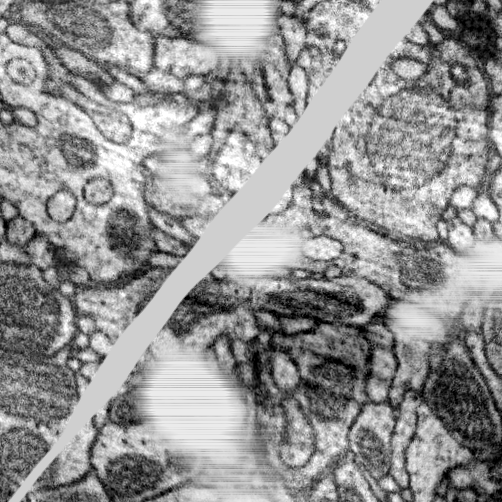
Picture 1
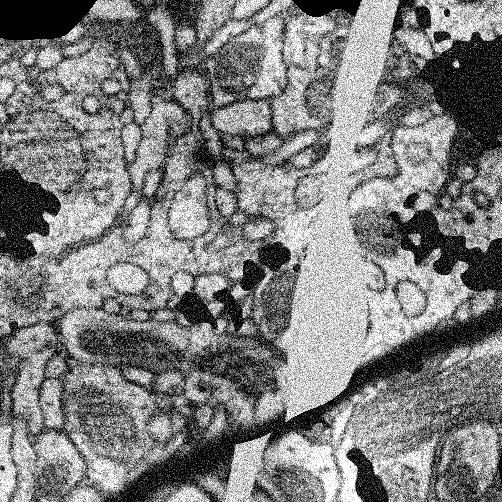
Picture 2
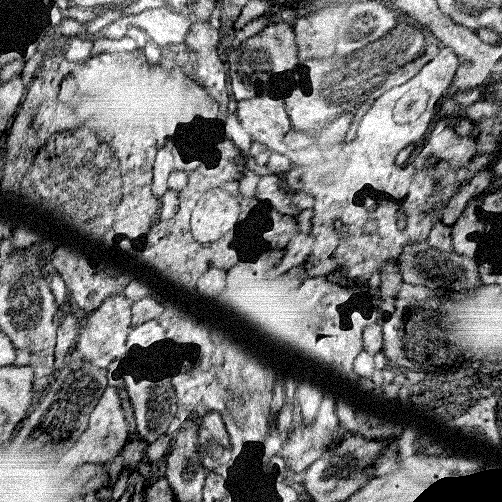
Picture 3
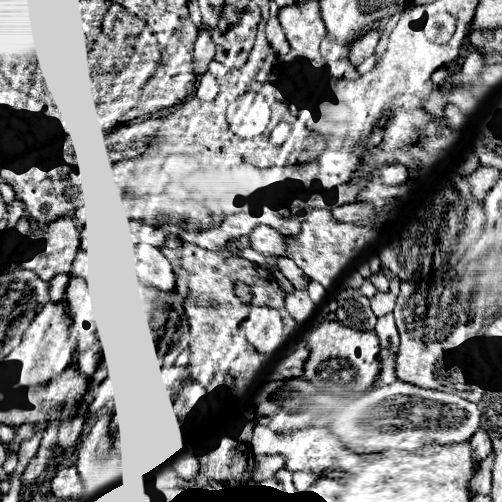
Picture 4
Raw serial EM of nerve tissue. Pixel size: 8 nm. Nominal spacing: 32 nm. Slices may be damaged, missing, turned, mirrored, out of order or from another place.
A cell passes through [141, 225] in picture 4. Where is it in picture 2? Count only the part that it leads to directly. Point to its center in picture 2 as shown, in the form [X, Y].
[57, 366]

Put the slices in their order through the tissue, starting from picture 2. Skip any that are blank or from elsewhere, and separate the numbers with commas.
2, 1, 3, 4

